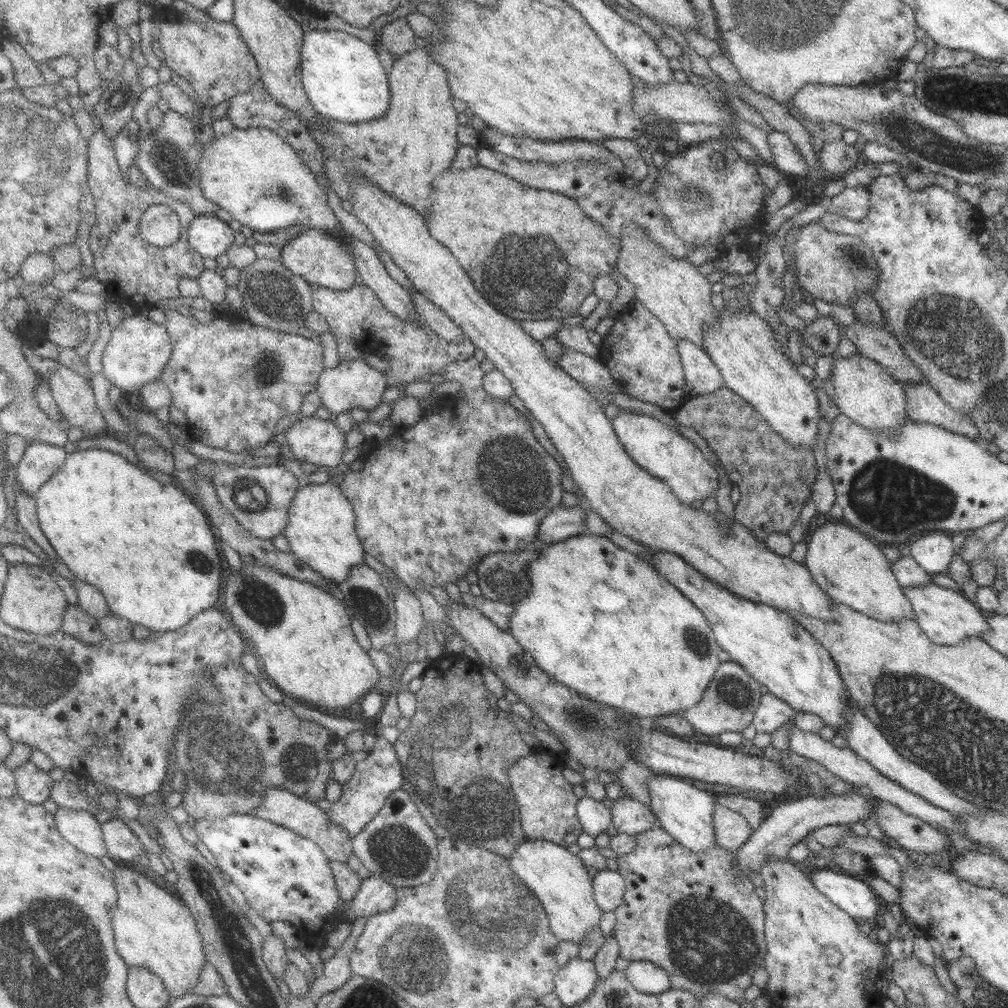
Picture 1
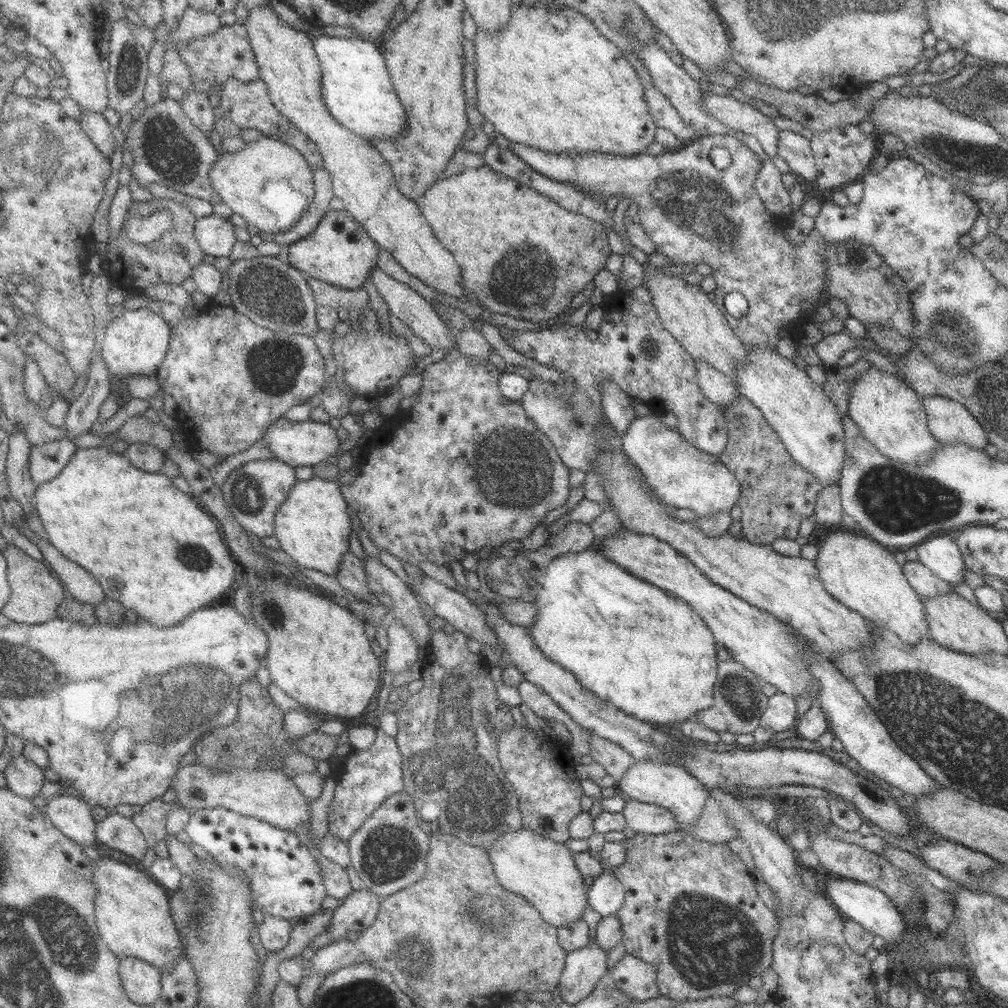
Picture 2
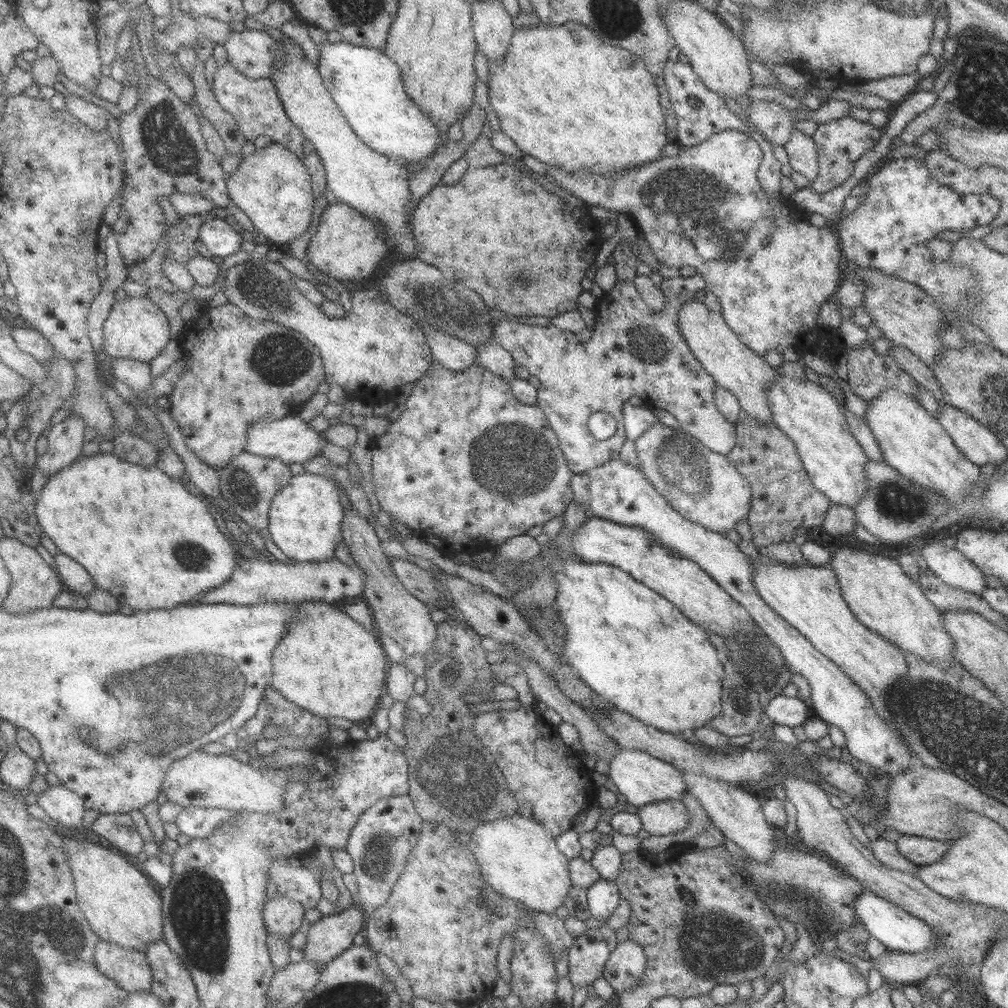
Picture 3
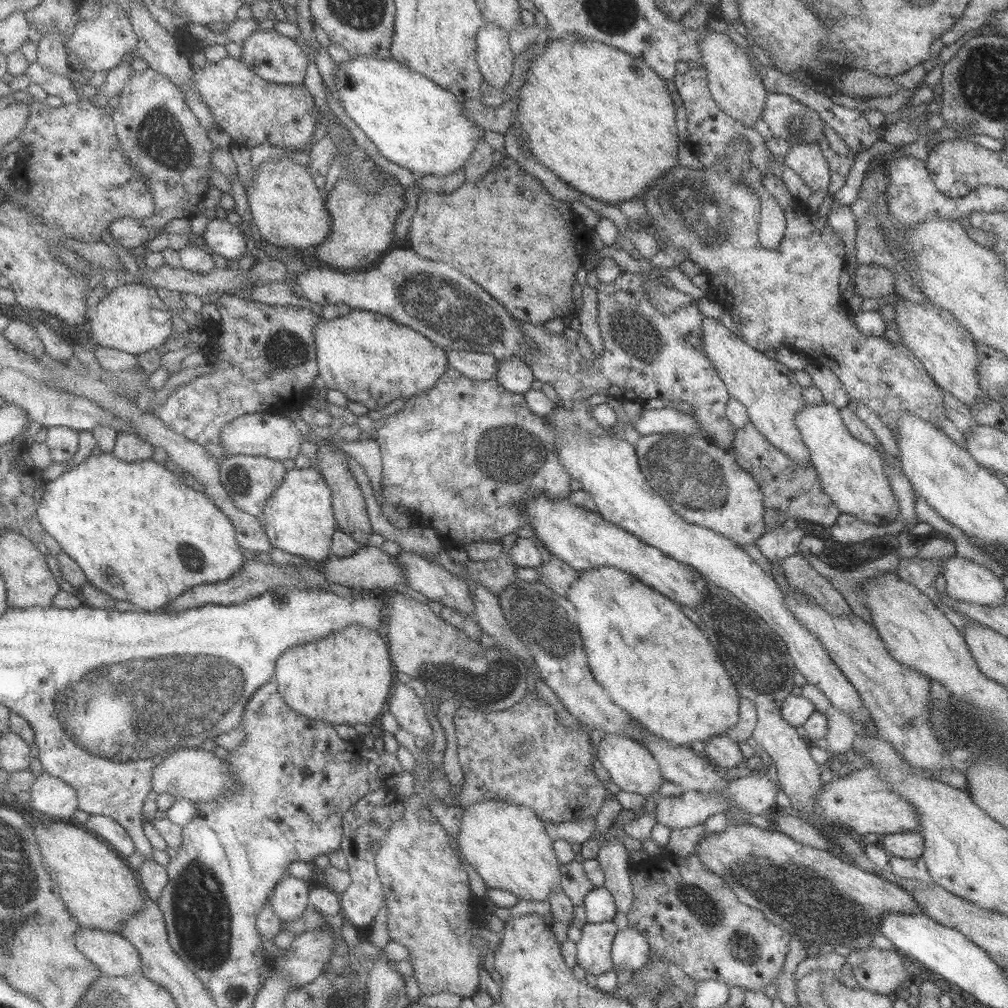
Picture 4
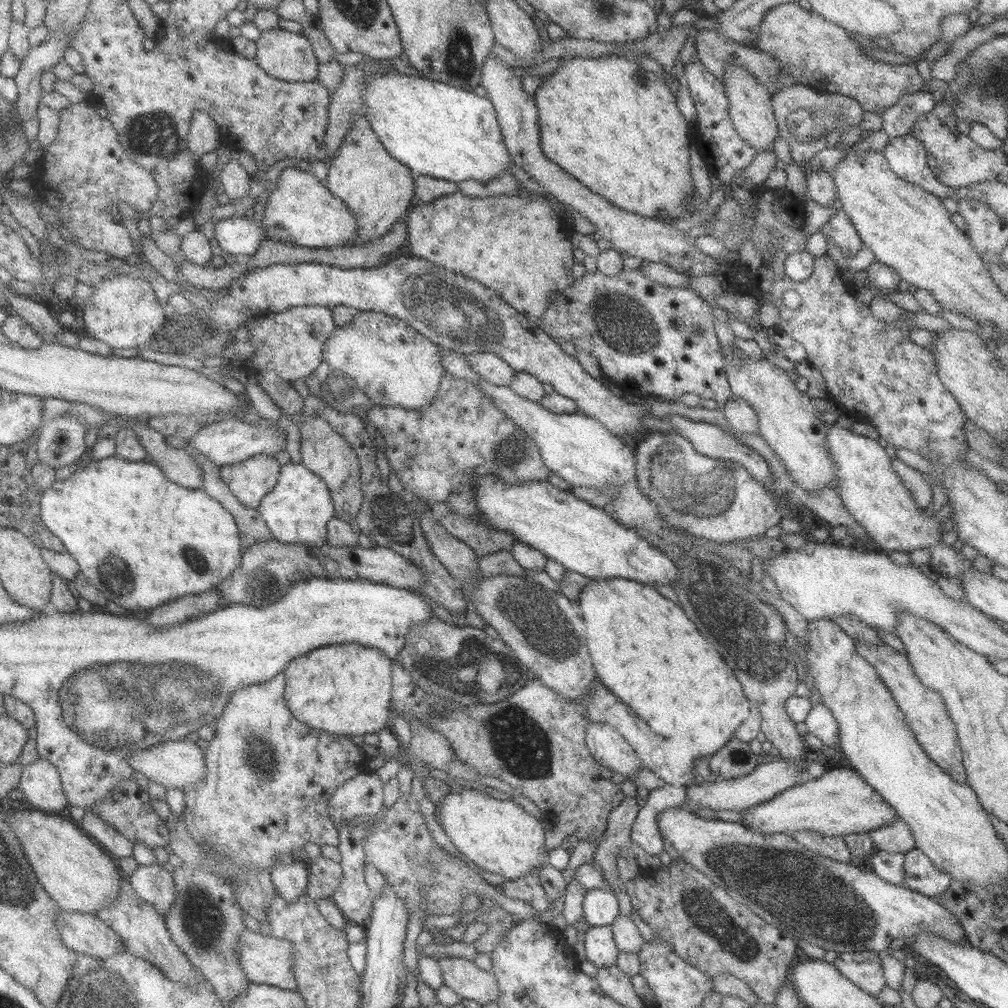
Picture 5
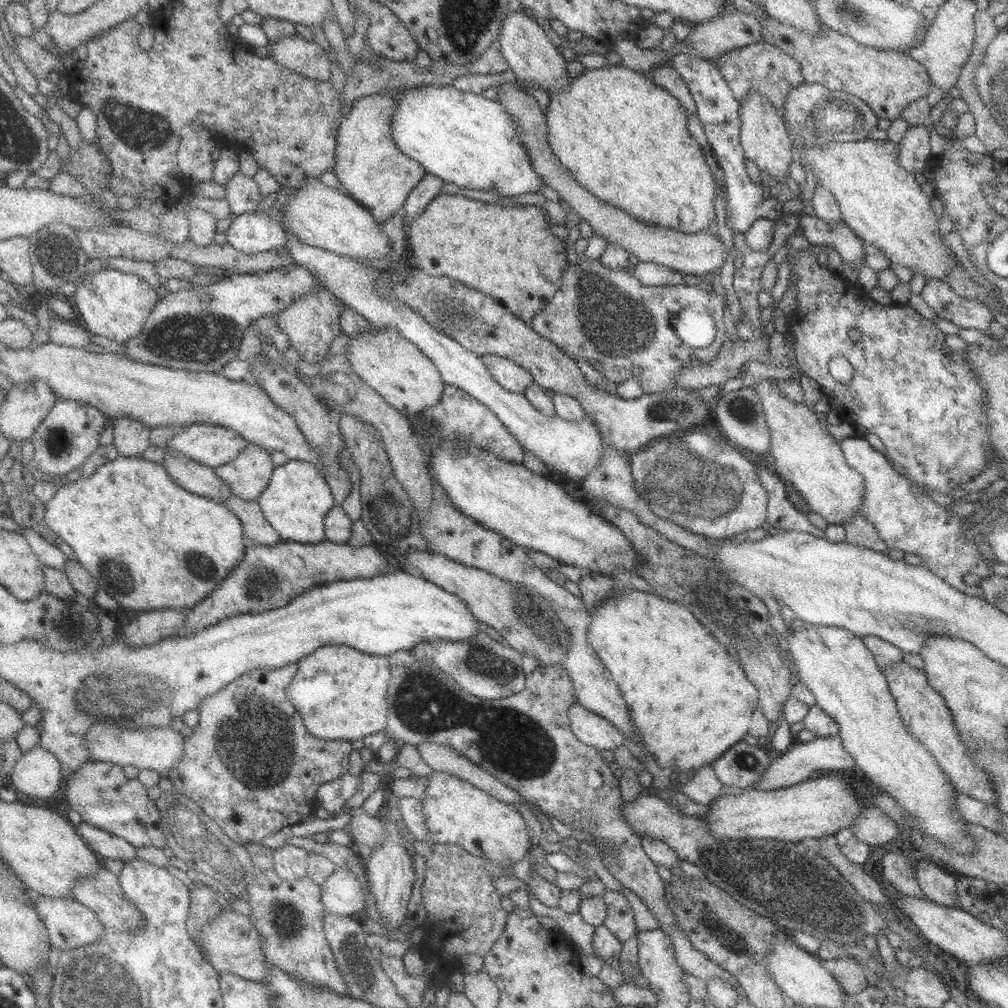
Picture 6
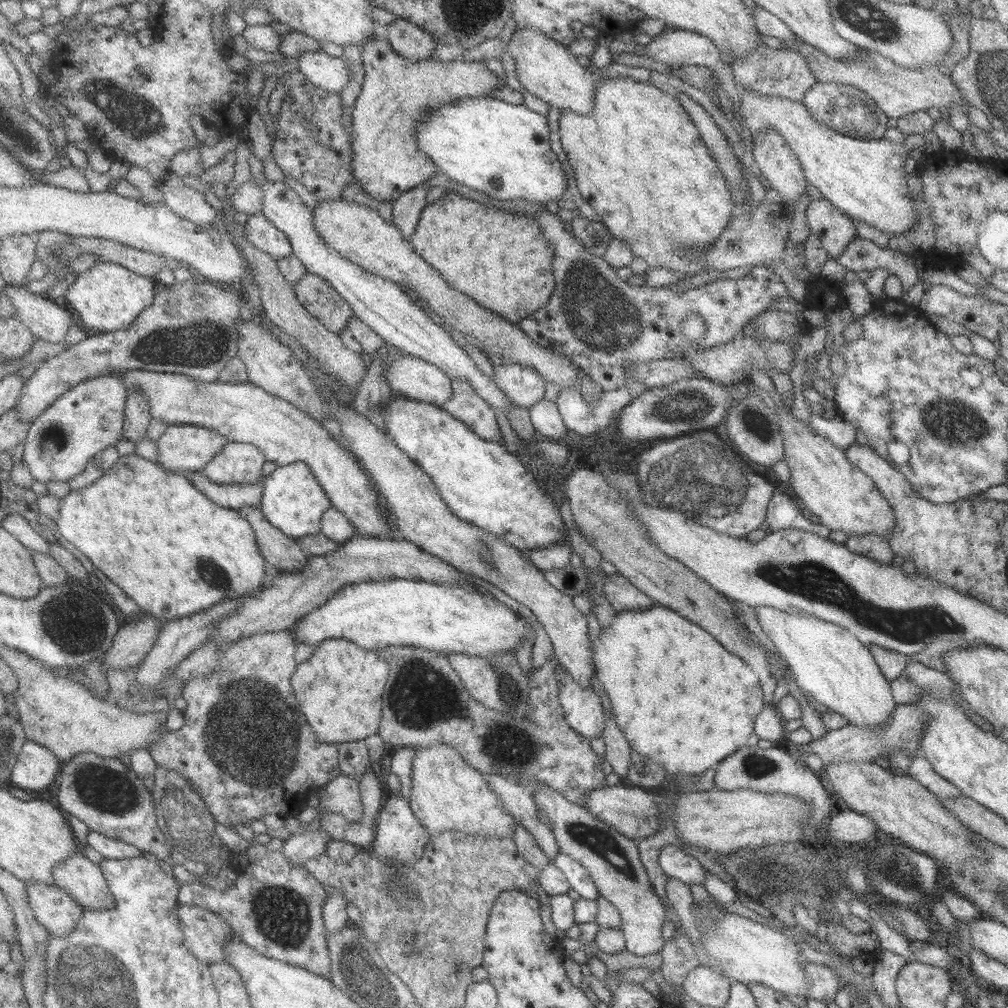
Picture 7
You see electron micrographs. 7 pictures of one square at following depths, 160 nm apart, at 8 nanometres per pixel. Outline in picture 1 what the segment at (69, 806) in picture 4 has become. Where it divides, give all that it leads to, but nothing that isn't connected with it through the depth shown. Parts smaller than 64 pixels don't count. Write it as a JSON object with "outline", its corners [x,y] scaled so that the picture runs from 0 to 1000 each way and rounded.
{"outline":[[[61,801],[55,809],[61,826],[72,835],[73,839],[95,851],[108,849],[109,842],[104,832],[102,817],[97,815],[91,805]]]}

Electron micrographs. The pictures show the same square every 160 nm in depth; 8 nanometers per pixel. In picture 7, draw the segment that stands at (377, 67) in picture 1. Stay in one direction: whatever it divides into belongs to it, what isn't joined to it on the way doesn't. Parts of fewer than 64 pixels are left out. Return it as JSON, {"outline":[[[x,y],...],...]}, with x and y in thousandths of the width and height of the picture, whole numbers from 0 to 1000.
{"outline":[[[486,95],[462,97],[454,99],[450,105],[446,103],[429,109],[427,115],[411,124],[413,143],[435,166],[435,172],[442,173],[467,190],[480,190],[492,198],[523,198],[539,205],[546,198],[561,196],[561,172],[546,146],[544,117],[528,111],[522,104],[510,105]]]}

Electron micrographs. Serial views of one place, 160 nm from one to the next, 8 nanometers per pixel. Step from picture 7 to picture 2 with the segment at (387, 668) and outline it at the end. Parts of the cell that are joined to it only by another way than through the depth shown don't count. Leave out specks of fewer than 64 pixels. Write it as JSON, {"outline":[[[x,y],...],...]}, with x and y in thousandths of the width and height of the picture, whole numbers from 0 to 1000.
{"outline":[[[282,572],[264,575],[264,587],[254,587],[249,595],[250,612],[269,635],[266,664],[270,676],[310,707],[333,710],[339,715],[352,712],[367,700],[377,681],[377,652],[361,626],[361,614],[321,591],[313,591],[302,580]]]}

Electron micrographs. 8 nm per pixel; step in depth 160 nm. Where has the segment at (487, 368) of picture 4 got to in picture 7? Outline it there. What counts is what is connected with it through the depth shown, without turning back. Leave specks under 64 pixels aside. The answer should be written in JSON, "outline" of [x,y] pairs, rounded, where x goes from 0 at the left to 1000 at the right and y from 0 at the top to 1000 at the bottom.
{"outline":[[[340,196],[325,197],[315,199],[313,206],[311,206],[311,216],[313,217],[313,227],[327,245],[360,267],[405,286],[402,290],[415,302],[418,299],[425,300],[431,310],[458,329],[465,340],[480,347],[482,355],[489,360],[489,376],[510,401],[521,405],[532,401],[540,393],[542,379],[550,380],[557,387],[571,386],[574,389],[574,367],[577,365],[560,352],[534,343],[529,335],[516,327],[515,321],[506,319],[477,304],[469,296],[464,296],[462,292],[446,286],[437,271],[410,248],[399,229],[393,223],[381,219],[375,210]]]}

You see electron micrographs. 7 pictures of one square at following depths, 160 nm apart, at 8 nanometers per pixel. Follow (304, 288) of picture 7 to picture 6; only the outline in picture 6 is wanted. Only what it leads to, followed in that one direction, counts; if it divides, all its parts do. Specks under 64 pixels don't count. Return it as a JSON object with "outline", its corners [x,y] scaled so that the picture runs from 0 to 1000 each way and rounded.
{"outline":[[[316,286],[306,294],[299,294],[282,310],[273,313],[282,331],[286,333],[289,343],[296,348],[300,361],[313,361],[324,353],[329,339],[337,338],[341,334],[338,326],[338,312],[342,303],[327,288]]]}

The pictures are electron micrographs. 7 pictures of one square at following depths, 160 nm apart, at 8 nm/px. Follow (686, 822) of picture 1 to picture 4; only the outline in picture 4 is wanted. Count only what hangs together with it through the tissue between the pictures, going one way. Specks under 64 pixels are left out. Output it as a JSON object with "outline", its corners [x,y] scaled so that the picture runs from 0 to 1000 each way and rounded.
{"outline":[[[601,729],[595,735],[591,750],[598,756],[598,761],[605,768],[606,775],[619,786],[637,788],[646,796],[653,789],[657,777],[660,775],[655,764],[654,756],[649,749],[633,734],[618,730]]]}

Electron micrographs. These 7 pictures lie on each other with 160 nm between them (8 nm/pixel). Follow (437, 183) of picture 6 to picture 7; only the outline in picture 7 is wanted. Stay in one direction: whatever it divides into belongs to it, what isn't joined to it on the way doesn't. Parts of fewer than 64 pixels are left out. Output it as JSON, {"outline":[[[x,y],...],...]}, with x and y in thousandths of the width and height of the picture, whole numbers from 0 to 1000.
{"outline":[[[425,180],[405,188],[398,192],[390,202],[390,221],[401,233],[403,238],[407,238],[413,230],[414,222],[417,220],[418,210],[424,203],[424,192],[427,188]]]}

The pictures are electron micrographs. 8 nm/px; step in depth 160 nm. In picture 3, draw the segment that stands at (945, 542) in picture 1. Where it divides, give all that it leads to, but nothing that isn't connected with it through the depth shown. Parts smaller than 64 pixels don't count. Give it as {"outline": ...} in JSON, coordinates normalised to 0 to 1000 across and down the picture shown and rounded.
{"outline":[[[934,538],[914,542],[910,551],[916,561],[941,581],[973,591],[980,583],[976,569],[950,545],[937,542]]]}

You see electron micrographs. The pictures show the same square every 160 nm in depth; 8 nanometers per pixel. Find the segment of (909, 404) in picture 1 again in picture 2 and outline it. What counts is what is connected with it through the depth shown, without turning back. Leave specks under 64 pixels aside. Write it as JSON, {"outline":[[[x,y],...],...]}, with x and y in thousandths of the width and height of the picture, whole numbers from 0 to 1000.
{"outline":[[[933,392],[918,393],[915,396],[920,411],[921,427],[935,441],[948,442],[950,439],[954,439],[954,442],[960,442],[966,446],[976,446],[982,439],[974,422],[953,399]]]}

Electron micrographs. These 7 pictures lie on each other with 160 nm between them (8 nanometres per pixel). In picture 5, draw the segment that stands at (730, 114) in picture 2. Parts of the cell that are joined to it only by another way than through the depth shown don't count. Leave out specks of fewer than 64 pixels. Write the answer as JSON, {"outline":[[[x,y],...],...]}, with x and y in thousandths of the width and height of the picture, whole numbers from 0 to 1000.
{"outline":[[[790,83],[765,94],[767,111],[772,120],[772,135],[780,139],[785,156],[795,163],[803,160],[816,147],[829,146],[840,125],[851,124],[857,109],[846,97],[831,92],[812,90],[802,84]]]}

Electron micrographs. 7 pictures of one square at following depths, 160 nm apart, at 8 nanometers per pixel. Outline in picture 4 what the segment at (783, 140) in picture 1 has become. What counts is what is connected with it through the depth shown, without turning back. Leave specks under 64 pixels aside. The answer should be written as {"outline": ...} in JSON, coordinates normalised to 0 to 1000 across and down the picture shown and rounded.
{"outline":[[[812,141],[785,144],[779,155],[779,163],[789,169],[806,188],[820,188],[824,169]]]}

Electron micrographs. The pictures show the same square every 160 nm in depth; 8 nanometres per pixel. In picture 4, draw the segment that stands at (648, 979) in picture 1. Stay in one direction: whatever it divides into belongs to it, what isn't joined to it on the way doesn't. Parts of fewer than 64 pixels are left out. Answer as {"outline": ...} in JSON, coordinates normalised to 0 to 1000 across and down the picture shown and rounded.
{"outline":[[[624,920],[611,925],[606,944],[611,964],[637,962],[644,954],[645,942],[641,930]]]}

